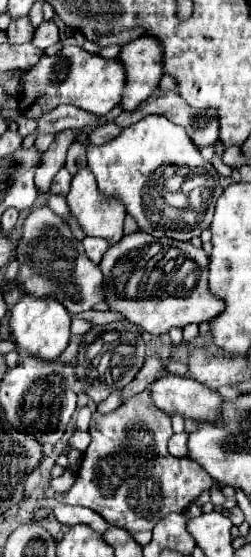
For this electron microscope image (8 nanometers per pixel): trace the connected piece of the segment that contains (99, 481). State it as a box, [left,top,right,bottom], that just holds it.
[55,390,213,532]

